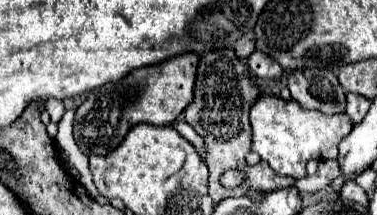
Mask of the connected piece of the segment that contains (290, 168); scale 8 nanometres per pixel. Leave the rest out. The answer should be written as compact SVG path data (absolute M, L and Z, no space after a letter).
M261 94L251 106L251 150L261 156L277 174L293 176L295 180L305 176L307 160L335 160L339 142L351 132L351 120L347 114L325 116L317 110L305 110L295 100L283 100L275 94Z

